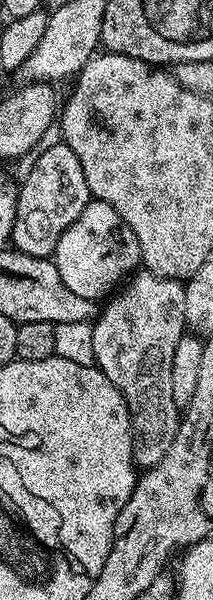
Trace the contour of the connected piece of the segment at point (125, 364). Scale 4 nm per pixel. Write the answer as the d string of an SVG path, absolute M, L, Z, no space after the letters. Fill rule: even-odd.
M139 272L107 304L93 322L95 365L123 393L135 439L136 467L150 468L165 460L181 421L181 408L173 400L172 377L173 351L187 324L185 285L177 278Z

